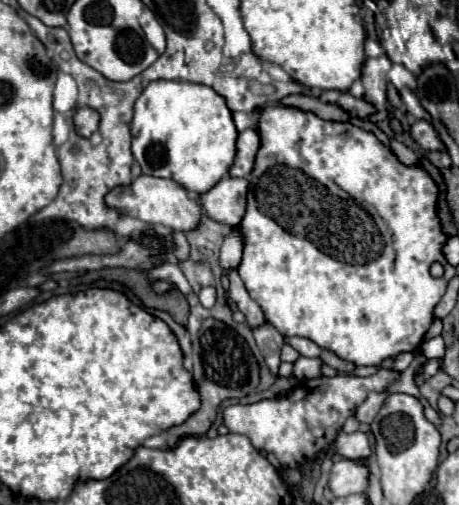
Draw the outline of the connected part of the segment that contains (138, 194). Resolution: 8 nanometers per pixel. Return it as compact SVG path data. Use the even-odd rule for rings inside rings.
M139 176L137 180L133 180L129 186L119 186L115 190L111 190L105 196L107 204L111 208L117 208L119 212L133 216L145 224L157 226L157 228L169 228L175 232L187 232L187 230L195 230L201 222L203 216L203 208L199 198L191 198L189 192L179 186L175 180L165 180L165 178L155 178L155 176Z

